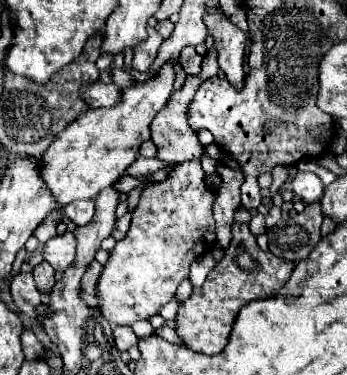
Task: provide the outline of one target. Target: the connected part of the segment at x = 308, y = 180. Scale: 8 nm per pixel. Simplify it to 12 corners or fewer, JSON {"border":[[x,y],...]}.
{"border":[[298,171],[292,189],[304,203],[322,199],[324,183]]}

